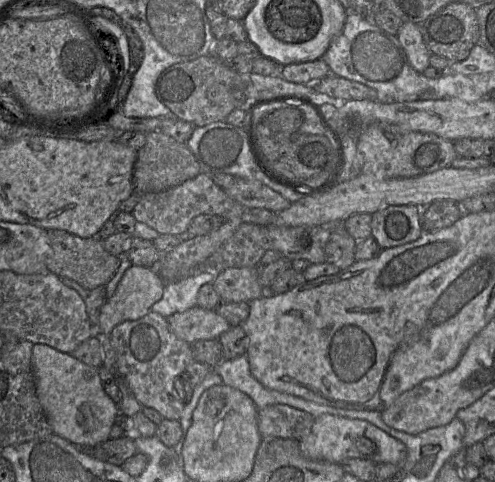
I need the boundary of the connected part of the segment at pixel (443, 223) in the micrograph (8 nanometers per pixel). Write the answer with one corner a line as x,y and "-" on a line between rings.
436,200
422,208
420,224
422,231
435,232
452,226
464,214
459,202
454,200

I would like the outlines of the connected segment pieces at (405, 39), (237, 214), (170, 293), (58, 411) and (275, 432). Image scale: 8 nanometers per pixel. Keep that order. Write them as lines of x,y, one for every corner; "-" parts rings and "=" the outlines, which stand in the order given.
403,22
396,36
405,50
409,64
423,73
430,66
431,53
423,40
419,25
=
200,173
195,178
168,190
143,194
131,214
138,222
146,224
160,235
180,236
187,232
191,221
199,215
217,215
225,220
240,219
243,223
274,225
277,213
266,209
249,208
236,202
207,174
=
199,271
179,282
165,284
162,298
153,304
151,311
168,318
197,306
198,292
202,285
212,284
219,272
=
45,344
33,345
31,366
36,395
53,434
79,448
95,446
110,438
119,406
105,393
97,368
=
272,404
258,409
258,429
262,438
293,438
300,440
311,431
315,416
303,410

